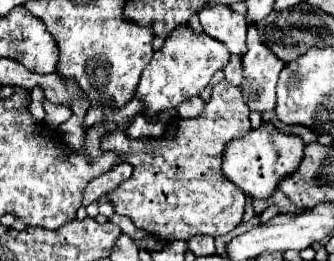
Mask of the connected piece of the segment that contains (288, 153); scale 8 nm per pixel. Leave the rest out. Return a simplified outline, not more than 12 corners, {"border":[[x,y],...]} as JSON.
{"border":[[262,122],[226,144],[222,172],[270,198],[304,158],[304,142]]}

